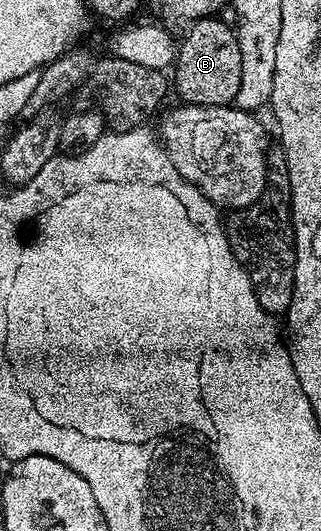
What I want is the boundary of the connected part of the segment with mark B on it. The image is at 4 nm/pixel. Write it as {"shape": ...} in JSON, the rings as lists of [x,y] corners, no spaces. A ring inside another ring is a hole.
{"shape":[[[220,16],[197,18],[187,27],[188,35],[184,42],[179,43],[174,71],[176,70],[176,82],[174,78],[174,90],[180,93],[179,101],[194,106],[226,106],[235,103],[238,96],[238,84],[242,84],[242,52],[236,39],[235,29],[220,19]]]}

